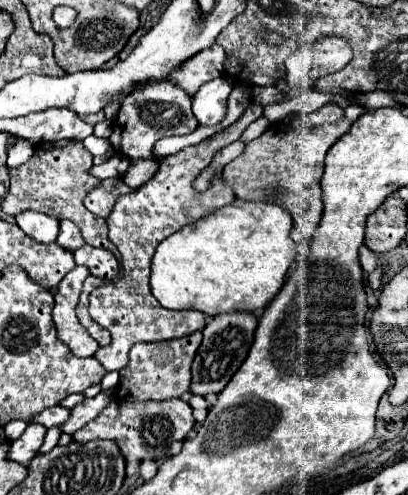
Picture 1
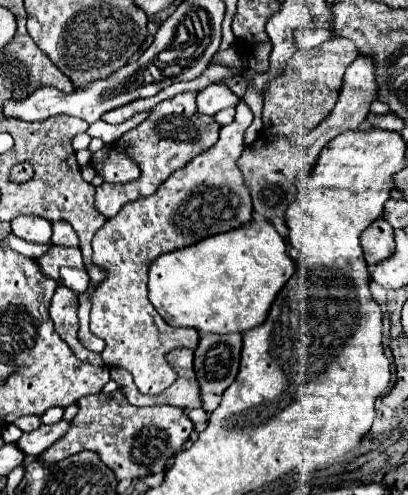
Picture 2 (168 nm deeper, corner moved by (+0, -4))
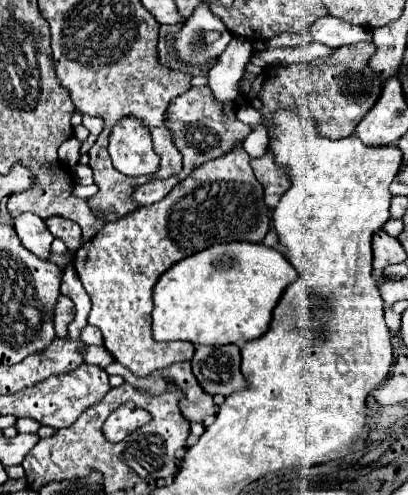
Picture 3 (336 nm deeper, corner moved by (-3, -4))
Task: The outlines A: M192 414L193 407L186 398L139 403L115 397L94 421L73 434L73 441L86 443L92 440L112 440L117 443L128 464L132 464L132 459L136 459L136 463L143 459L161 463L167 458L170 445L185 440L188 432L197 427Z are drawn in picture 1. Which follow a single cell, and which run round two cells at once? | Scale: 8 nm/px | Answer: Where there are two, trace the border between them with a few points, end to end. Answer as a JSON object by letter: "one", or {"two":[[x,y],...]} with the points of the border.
{"A":"one"}

